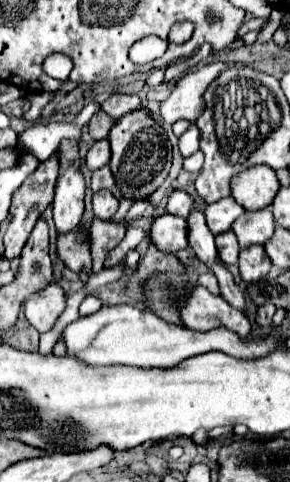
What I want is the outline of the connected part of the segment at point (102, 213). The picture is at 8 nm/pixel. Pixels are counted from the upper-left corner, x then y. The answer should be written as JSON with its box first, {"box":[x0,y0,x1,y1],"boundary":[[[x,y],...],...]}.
{"box":[92,190,118,220],"boundary":[[[102,190],[100,194],[94,194],[92,206],[94,206],[92,208],[94,210],[94,218],[98,218],[98,220],[110,220],[116,214],[116,210],[118,210],[118,200],[110,192]]]}

